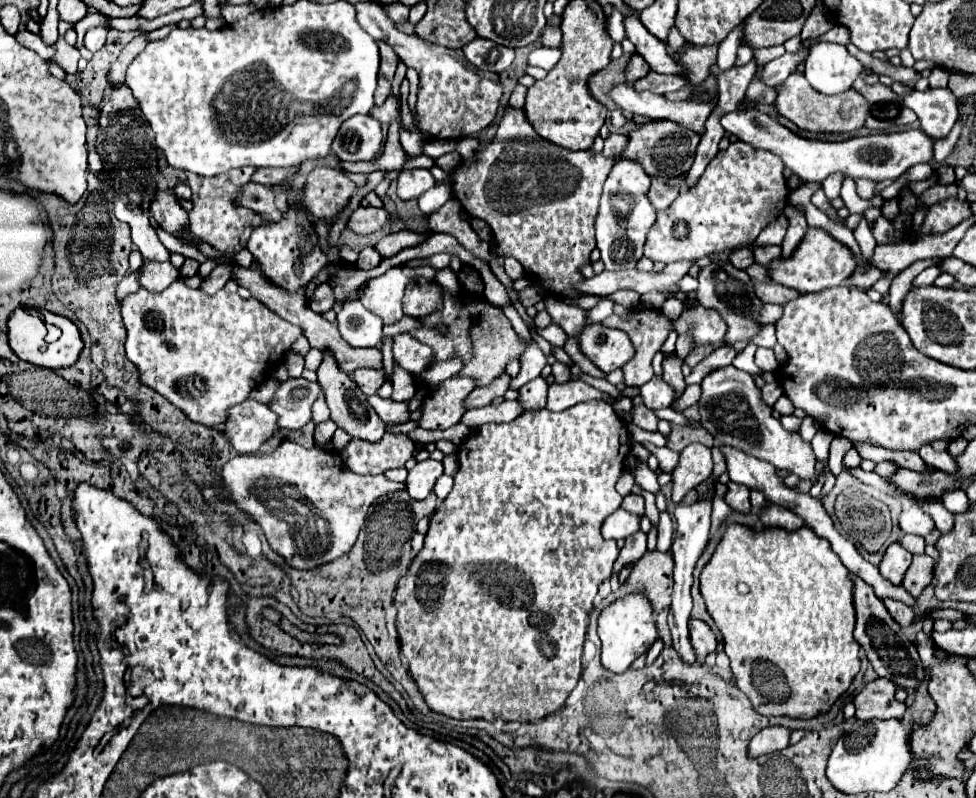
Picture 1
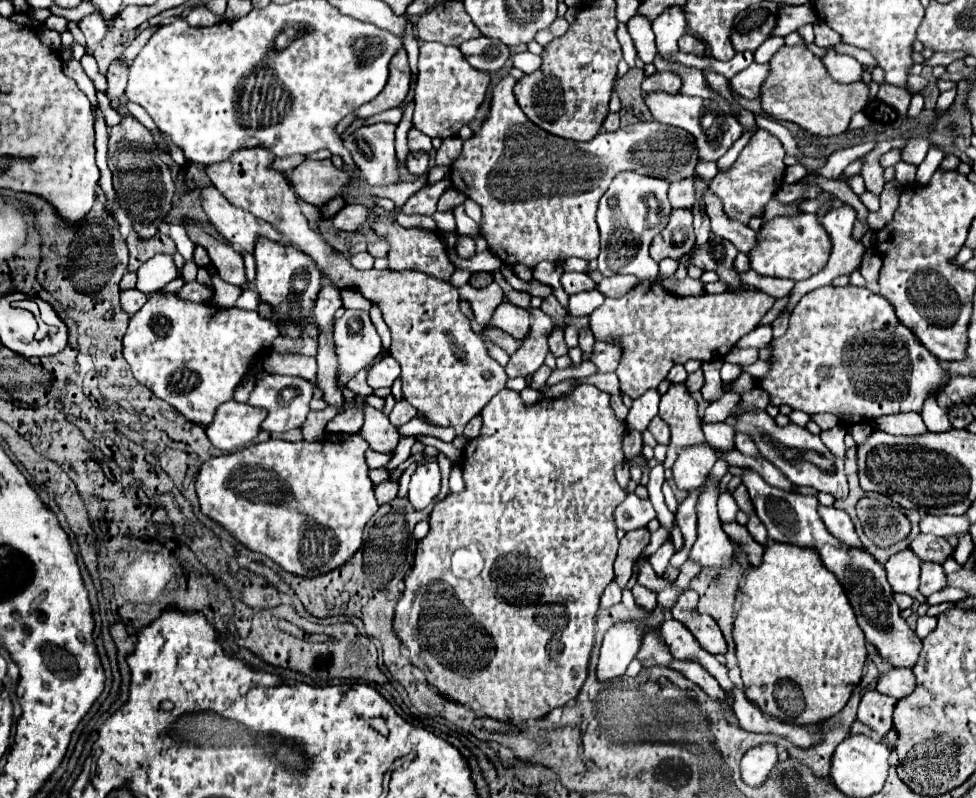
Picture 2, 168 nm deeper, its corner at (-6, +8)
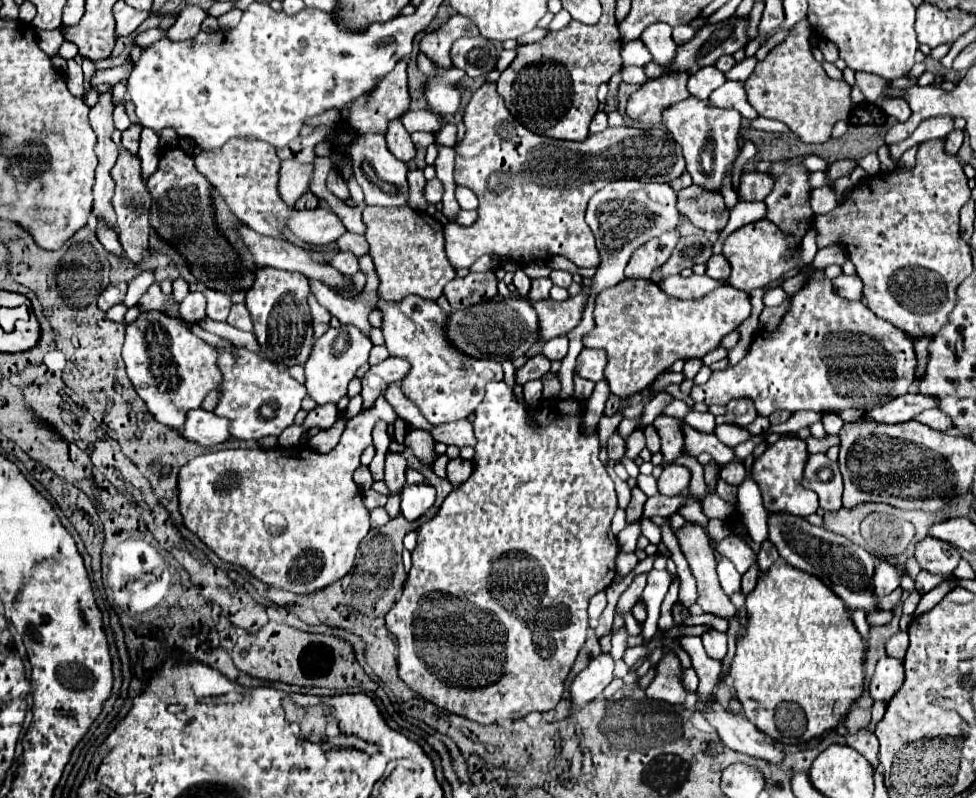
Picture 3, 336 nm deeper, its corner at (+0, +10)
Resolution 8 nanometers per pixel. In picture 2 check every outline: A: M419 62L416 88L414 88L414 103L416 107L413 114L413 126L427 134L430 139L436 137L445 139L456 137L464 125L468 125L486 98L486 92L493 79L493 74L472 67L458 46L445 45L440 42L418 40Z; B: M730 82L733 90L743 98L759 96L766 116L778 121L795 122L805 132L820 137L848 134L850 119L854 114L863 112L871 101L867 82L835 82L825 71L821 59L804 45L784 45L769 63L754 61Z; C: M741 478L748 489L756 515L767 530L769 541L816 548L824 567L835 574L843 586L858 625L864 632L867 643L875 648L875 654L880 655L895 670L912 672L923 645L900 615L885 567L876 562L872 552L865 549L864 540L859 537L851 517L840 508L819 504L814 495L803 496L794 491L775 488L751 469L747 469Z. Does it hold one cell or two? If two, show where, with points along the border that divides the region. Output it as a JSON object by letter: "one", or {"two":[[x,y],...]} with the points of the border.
{"A":"one","B":{"two":[[769,63],[768,74],[761,84],[759,95]]},"C":{"two":[[818,503],[816,506],[817,513],[825,527],[836,538],[850,547],[865,550]]}}

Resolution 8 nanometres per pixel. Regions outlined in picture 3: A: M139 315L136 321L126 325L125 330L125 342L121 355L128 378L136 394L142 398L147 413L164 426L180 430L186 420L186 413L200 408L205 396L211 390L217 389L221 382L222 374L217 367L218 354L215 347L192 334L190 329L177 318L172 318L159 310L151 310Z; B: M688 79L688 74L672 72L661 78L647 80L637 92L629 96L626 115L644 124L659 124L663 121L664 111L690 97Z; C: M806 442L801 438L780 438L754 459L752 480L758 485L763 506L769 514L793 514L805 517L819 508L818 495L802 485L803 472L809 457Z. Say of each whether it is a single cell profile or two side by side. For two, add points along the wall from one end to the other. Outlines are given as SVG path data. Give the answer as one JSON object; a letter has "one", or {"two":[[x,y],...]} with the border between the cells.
{"A":"one","B":"one","C":"one"}

